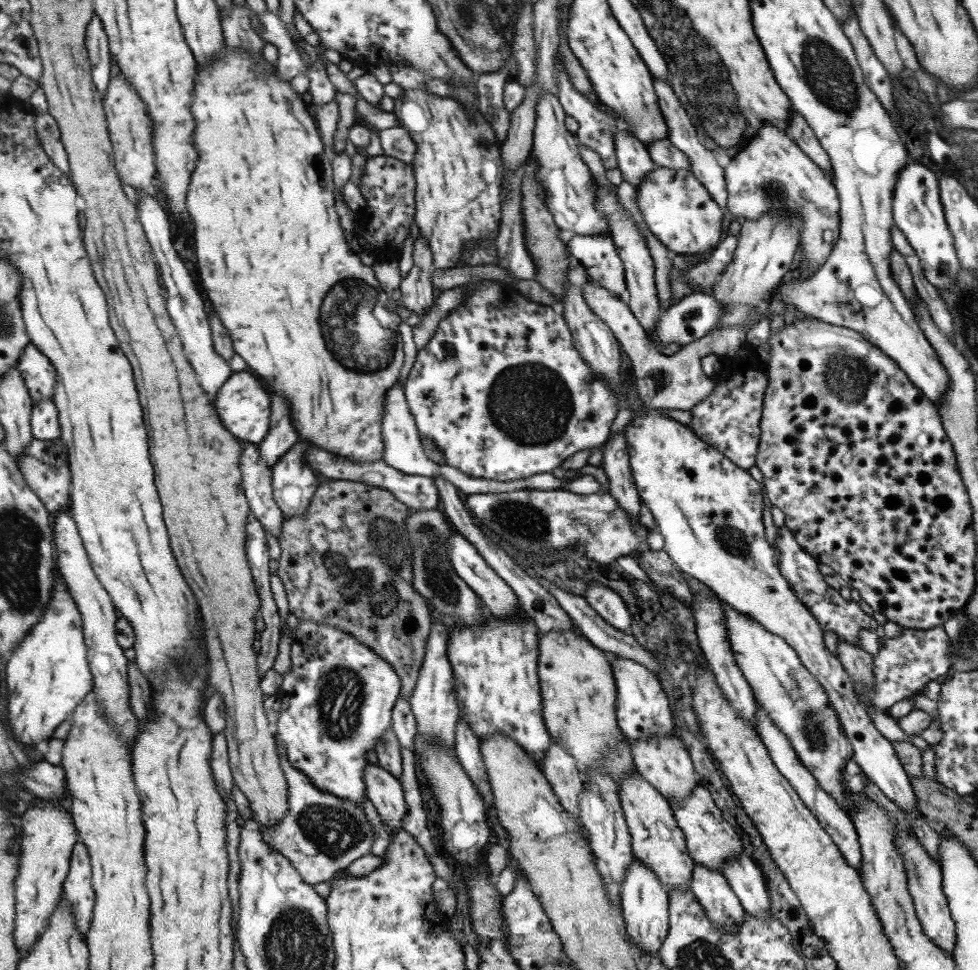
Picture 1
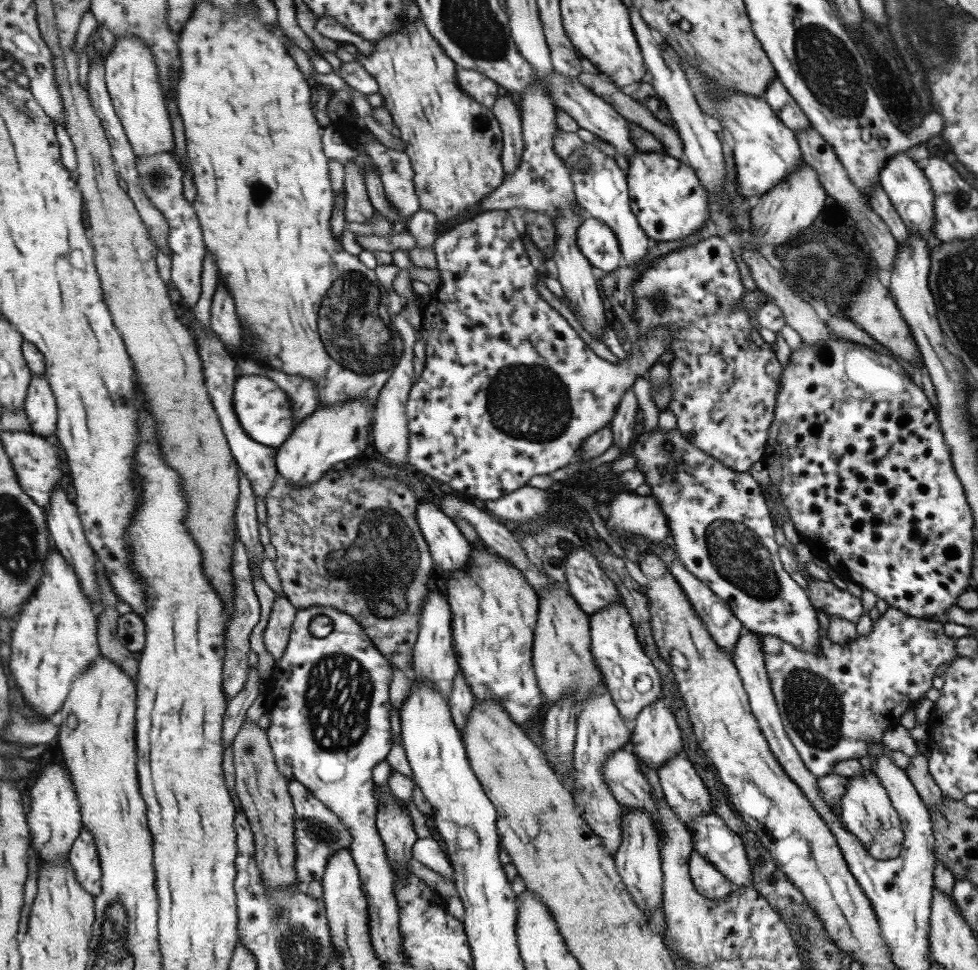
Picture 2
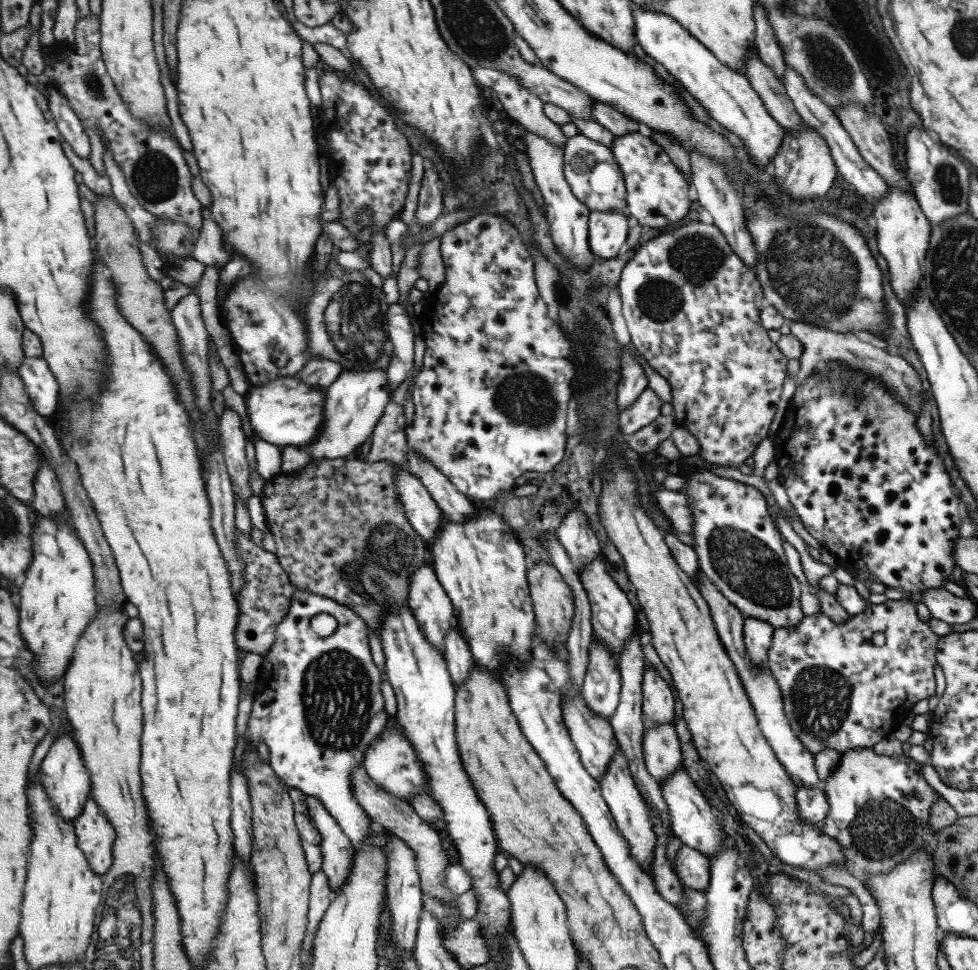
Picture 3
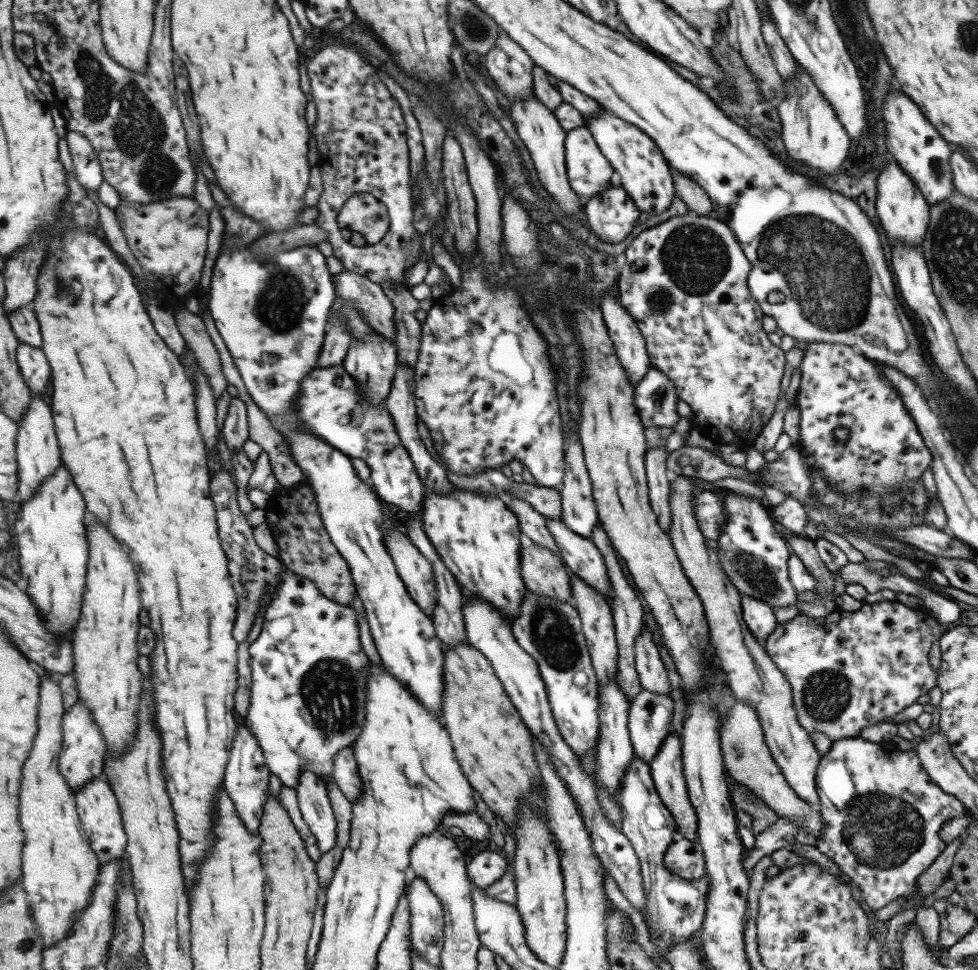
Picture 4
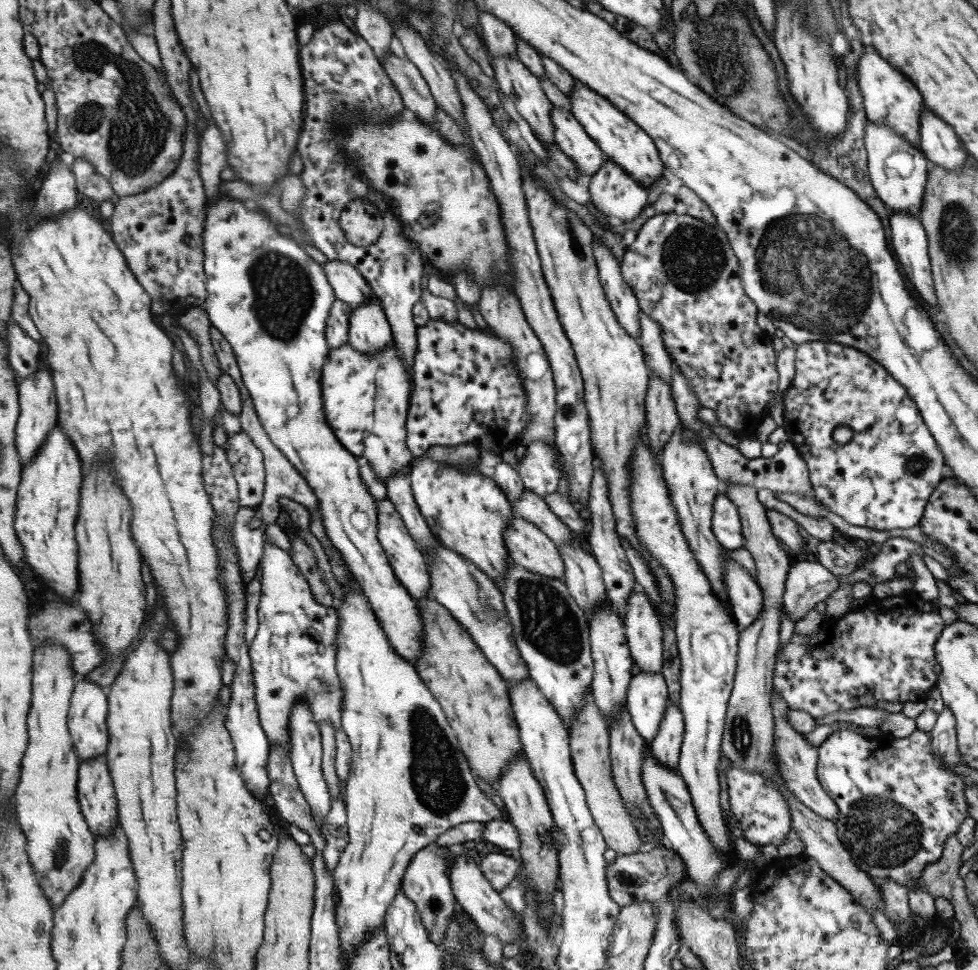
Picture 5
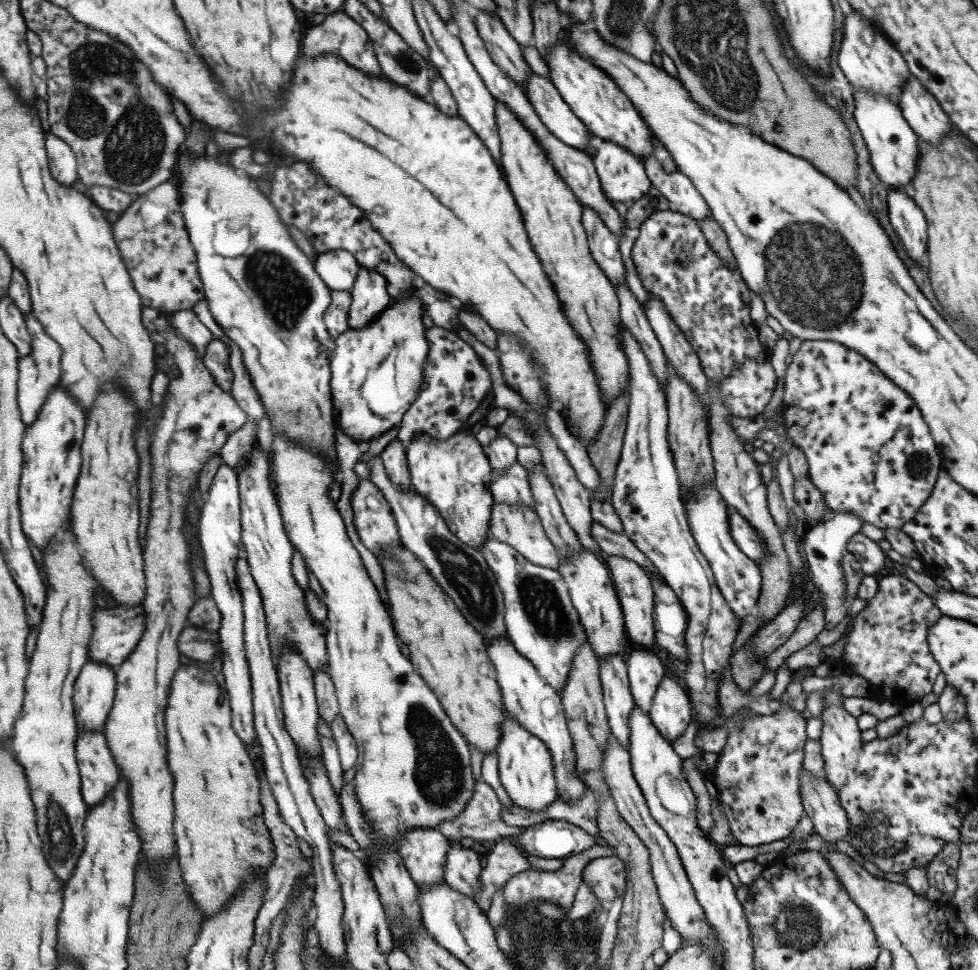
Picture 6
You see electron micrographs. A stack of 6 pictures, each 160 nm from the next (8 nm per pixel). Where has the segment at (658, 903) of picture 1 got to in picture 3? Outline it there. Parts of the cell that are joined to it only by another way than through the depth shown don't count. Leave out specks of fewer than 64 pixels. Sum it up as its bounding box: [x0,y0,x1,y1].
[597,744,656,874]

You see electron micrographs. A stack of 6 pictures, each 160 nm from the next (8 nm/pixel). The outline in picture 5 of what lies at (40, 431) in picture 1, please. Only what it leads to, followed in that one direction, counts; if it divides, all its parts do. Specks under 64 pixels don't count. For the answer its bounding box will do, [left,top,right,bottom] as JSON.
[7,320,44,379]

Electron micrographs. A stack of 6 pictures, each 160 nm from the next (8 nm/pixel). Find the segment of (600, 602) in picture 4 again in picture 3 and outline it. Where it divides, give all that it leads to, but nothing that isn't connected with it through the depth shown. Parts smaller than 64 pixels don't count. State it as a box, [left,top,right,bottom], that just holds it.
[580,635,620,720]

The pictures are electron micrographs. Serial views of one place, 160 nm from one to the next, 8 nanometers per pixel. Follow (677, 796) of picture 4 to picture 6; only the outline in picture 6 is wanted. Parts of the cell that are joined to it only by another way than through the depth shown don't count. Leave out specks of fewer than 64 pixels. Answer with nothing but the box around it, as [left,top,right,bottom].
[647,675,692,744]

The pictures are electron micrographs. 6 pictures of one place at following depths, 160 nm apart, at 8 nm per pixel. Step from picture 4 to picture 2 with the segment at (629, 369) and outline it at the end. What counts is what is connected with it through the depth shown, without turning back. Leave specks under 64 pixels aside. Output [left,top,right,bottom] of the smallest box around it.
[610,390,638,454]

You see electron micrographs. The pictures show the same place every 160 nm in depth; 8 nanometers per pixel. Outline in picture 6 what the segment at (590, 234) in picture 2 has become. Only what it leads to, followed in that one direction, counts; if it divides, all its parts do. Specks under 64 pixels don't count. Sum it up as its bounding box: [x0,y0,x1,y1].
[592,140,650,203]

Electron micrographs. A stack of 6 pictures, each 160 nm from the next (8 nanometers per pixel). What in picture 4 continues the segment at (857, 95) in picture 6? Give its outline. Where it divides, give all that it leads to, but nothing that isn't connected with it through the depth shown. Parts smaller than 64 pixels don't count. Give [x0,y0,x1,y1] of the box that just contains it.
[874,159,930,246]

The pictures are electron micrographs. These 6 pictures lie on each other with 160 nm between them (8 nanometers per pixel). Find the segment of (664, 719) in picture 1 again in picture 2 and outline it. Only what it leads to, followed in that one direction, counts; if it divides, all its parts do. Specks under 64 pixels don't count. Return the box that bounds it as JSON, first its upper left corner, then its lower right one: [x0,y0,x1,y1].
[588,601,661,724]

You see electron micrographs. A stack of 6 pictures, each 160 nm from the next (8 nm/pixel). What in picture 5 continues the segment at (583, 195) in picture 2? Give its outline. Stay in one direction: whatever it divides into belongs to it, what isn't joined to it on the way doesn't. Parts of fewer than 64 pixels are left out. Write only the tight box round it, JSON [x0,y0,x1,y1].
[549,106,605,176]

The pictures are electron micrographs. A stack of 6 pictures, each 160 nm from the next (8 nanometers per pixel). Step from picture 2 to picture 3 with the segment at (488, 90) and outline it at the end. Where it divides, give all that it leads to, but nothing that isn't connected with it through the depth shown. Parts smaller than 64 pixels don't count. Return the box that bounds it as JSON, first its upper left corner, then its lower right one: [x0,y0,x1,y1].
[471,68,568,146]

